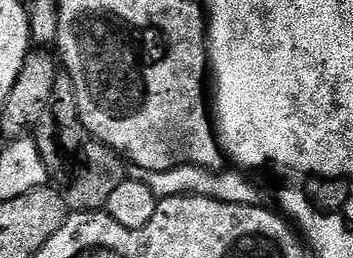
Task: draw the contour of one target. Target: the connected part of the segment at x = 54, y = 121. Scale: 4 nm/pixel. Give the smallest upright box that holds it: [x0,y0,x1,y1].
[33,72,128,211]

